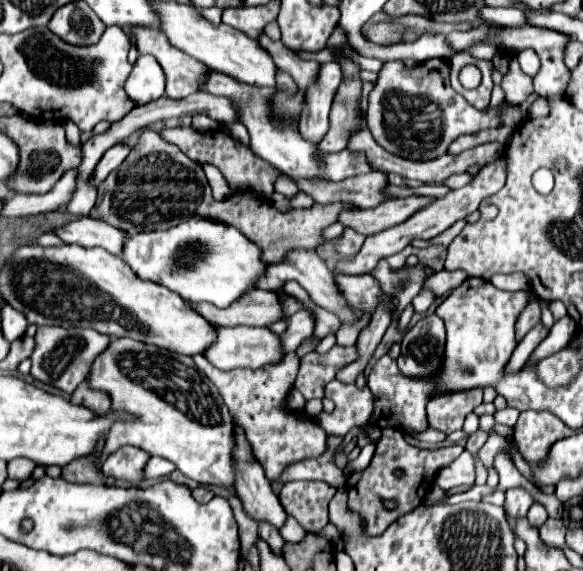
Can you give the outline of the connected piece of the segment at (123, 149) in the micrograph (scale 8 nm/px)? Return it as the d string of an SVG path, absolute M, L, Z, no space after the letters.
M120 142L120 144L116 144L114 148L110 148L104 156L102 156L102 160L100 160L100 164L96 166L96 174L94 174L94 186L98 186L98 182L102 182L114 168L118 168L120 164L122 164L122 160L126 158L130 154L130 146L128 144L124 144L124 142Z

